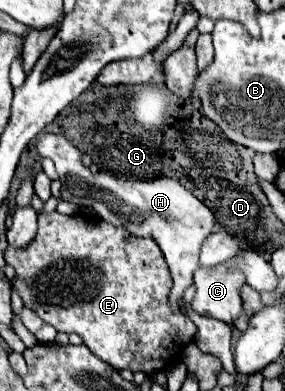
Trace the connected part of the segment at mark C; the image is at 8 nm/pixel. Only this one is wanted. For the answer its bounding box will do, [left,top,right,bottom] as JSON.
[191,260,245,324]

